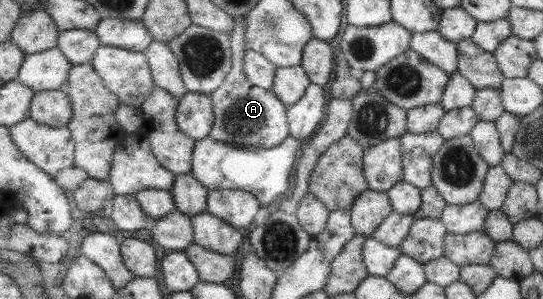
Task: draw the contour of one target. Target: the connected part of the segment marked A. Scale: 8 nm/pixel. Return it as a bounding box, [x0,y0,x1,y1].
[209,17,291,148]

